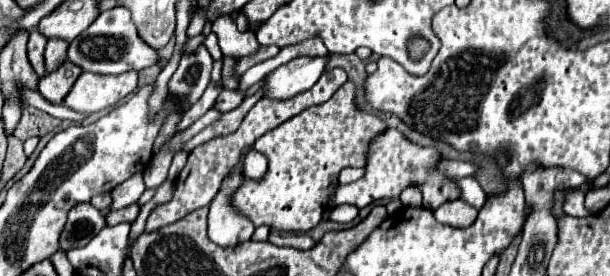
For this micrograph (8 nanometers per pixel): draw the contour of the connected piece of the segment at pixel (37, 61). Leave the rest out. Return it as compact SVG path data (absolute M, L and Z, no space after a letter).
M31 31L29 43L27 43L27 53L29 53L29 61L31 61L31 65L39 77L45 75L45 63L43 63L45 45L47 45L47 37L41 35L39 31Z

